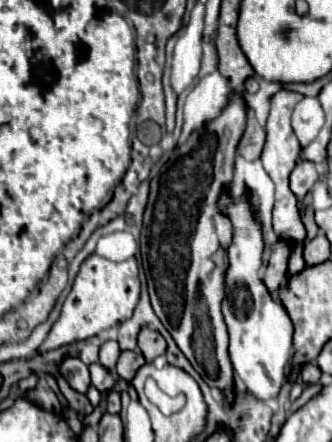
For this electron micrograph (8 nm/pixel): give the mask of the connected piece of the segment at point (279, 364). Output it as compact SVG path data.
M221 189L221 197L219 197L217 205L219 205L219 211L223 215L227 215L233 225L233 239L227 249L229 267L225 271L225 299L223 299L223 317L225 317L225 325L229 331L229 357L231 357L235 373L241 377L241 381L245 383L247 391L253 397L257 397L261 401L273 399L279 395L279 389L287 377L289 359L293 357L293 323L291 323L291 317L287 315L285 307L271 297L271 293L267 291L267 285L263 283L263 277L261 277L263 251L265 251L263 225L259 223L257 215L253 211L249 191L243 189L243 193L239 197L235 197L229 189Z

